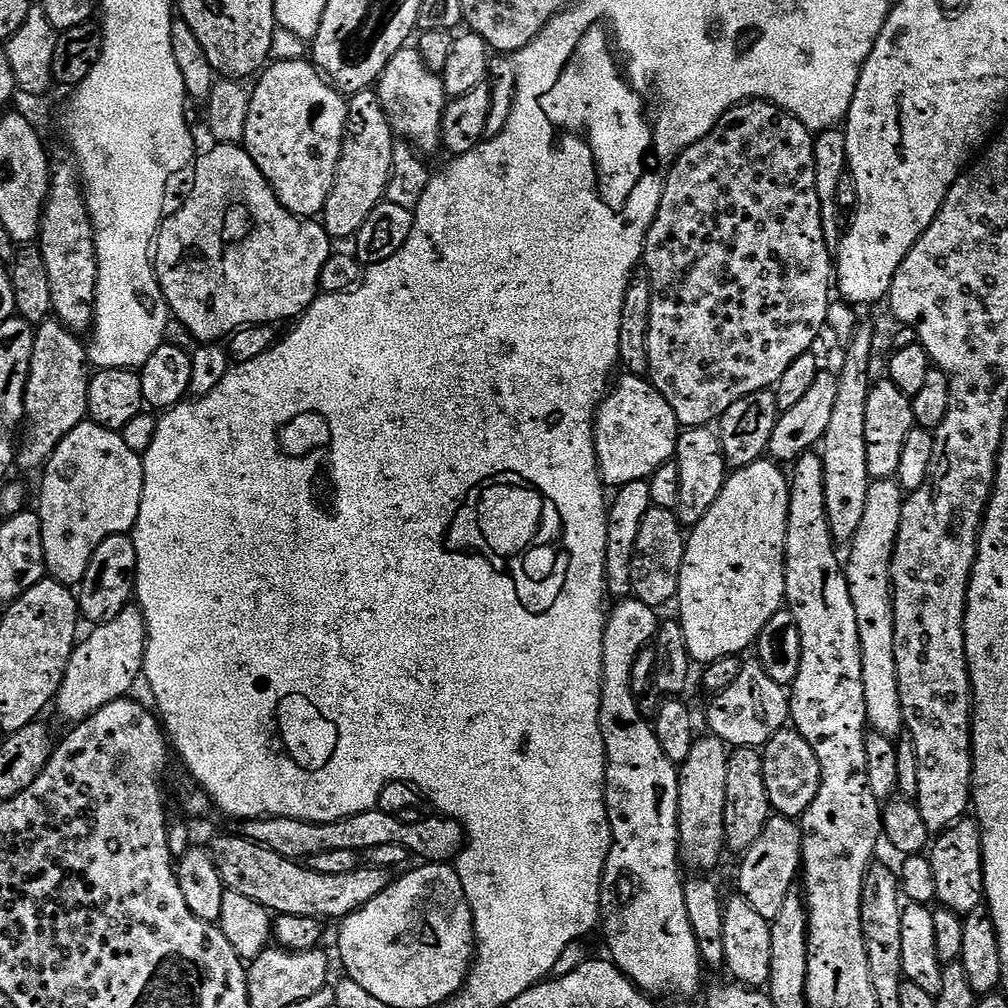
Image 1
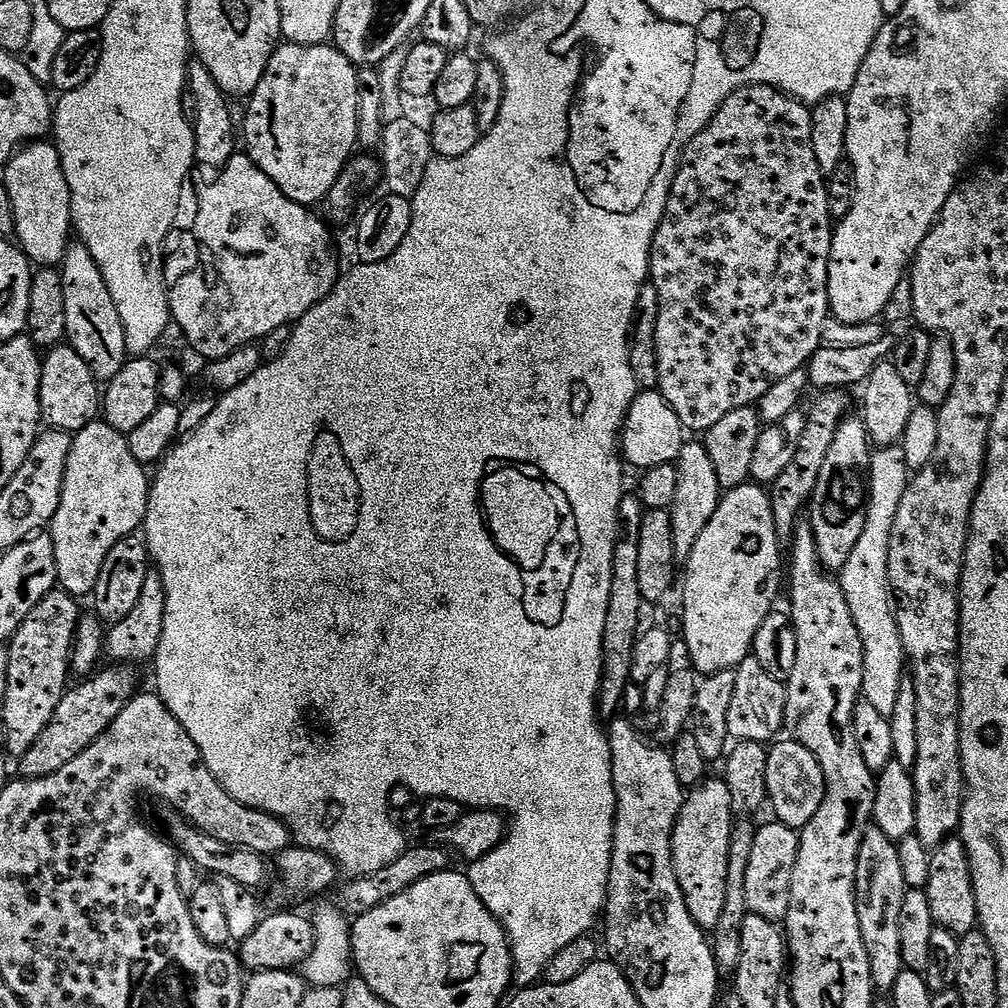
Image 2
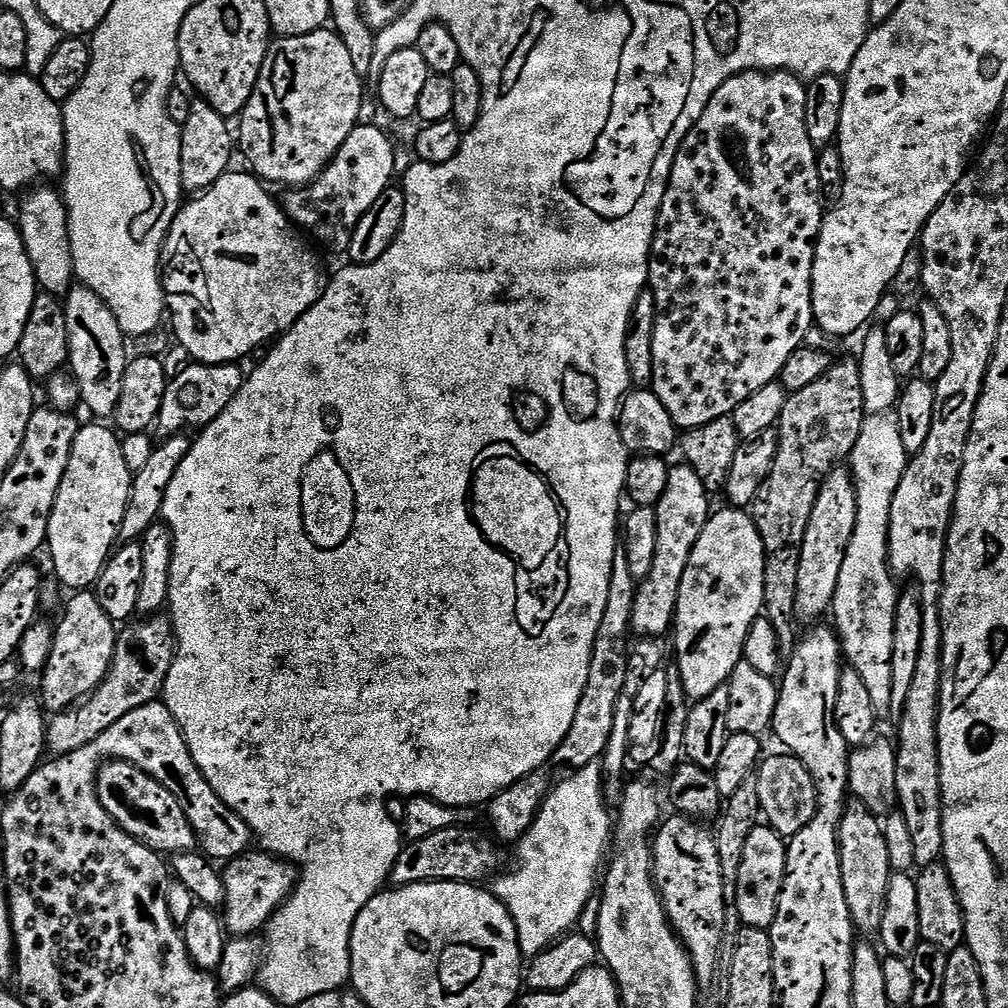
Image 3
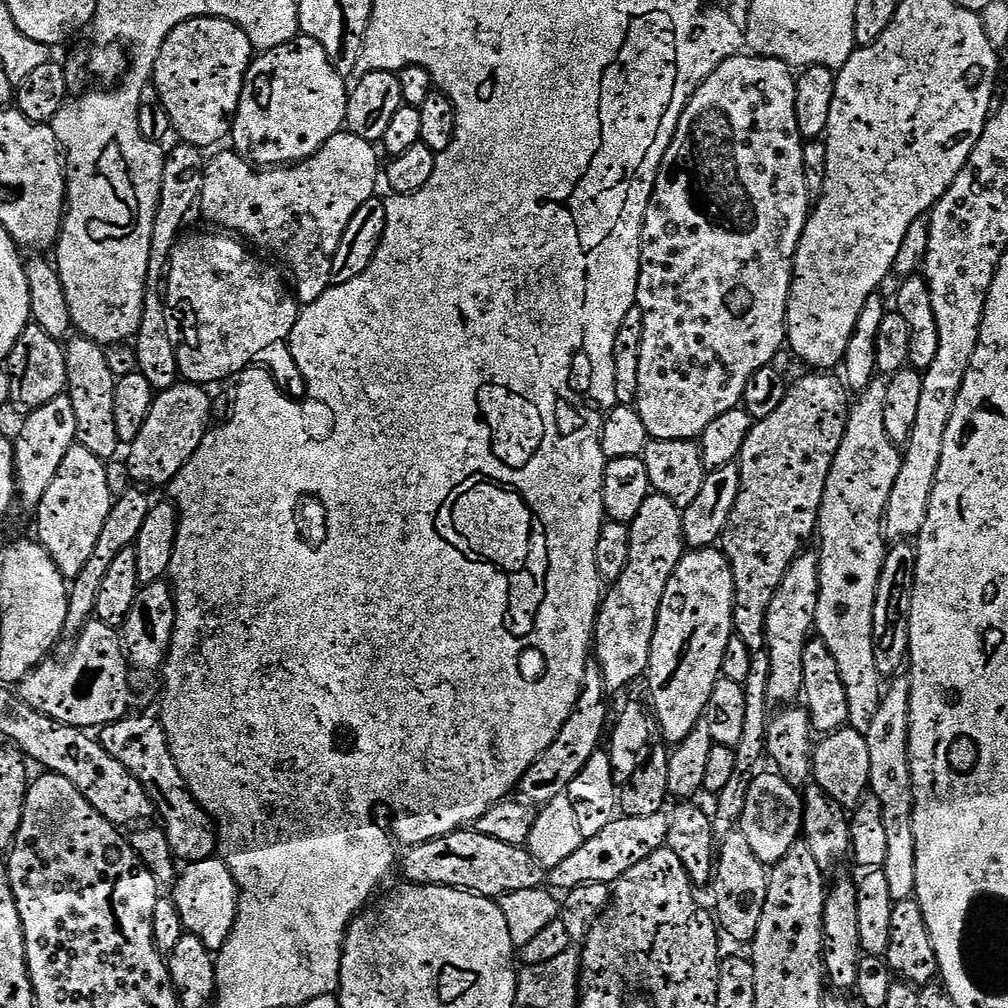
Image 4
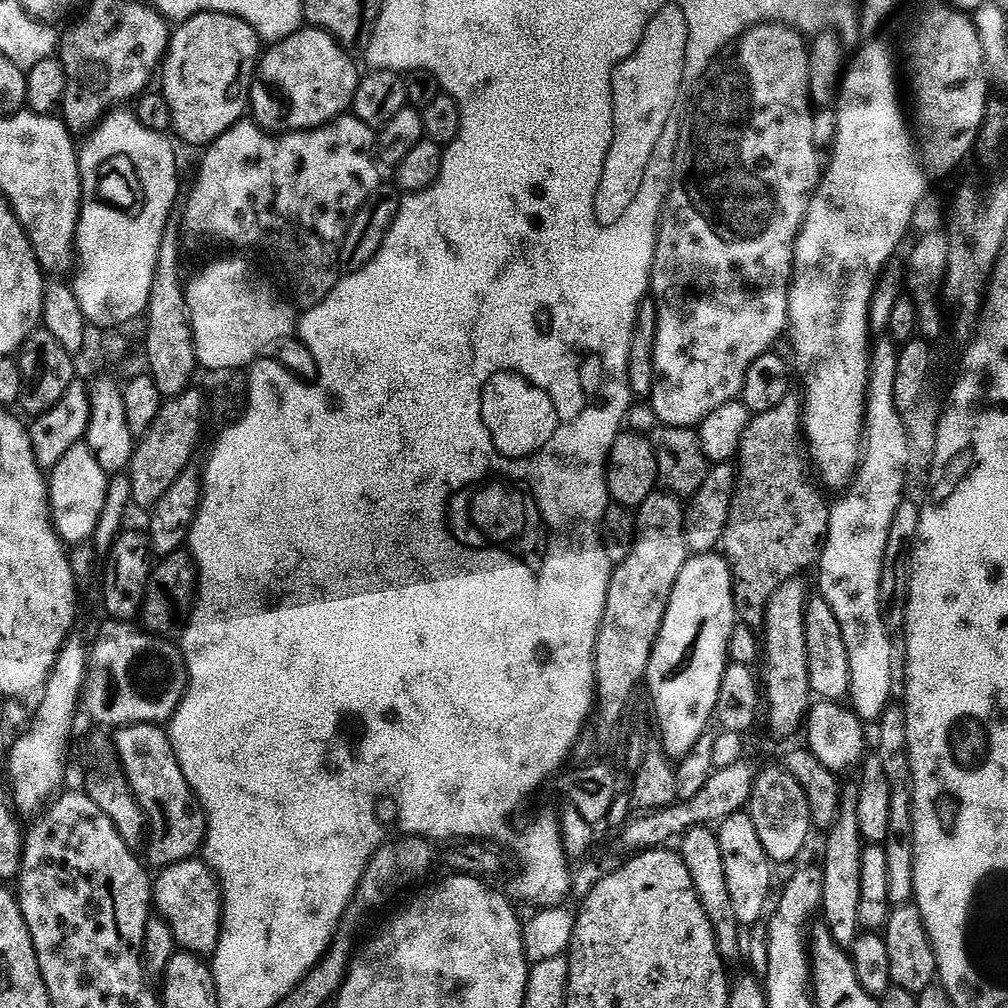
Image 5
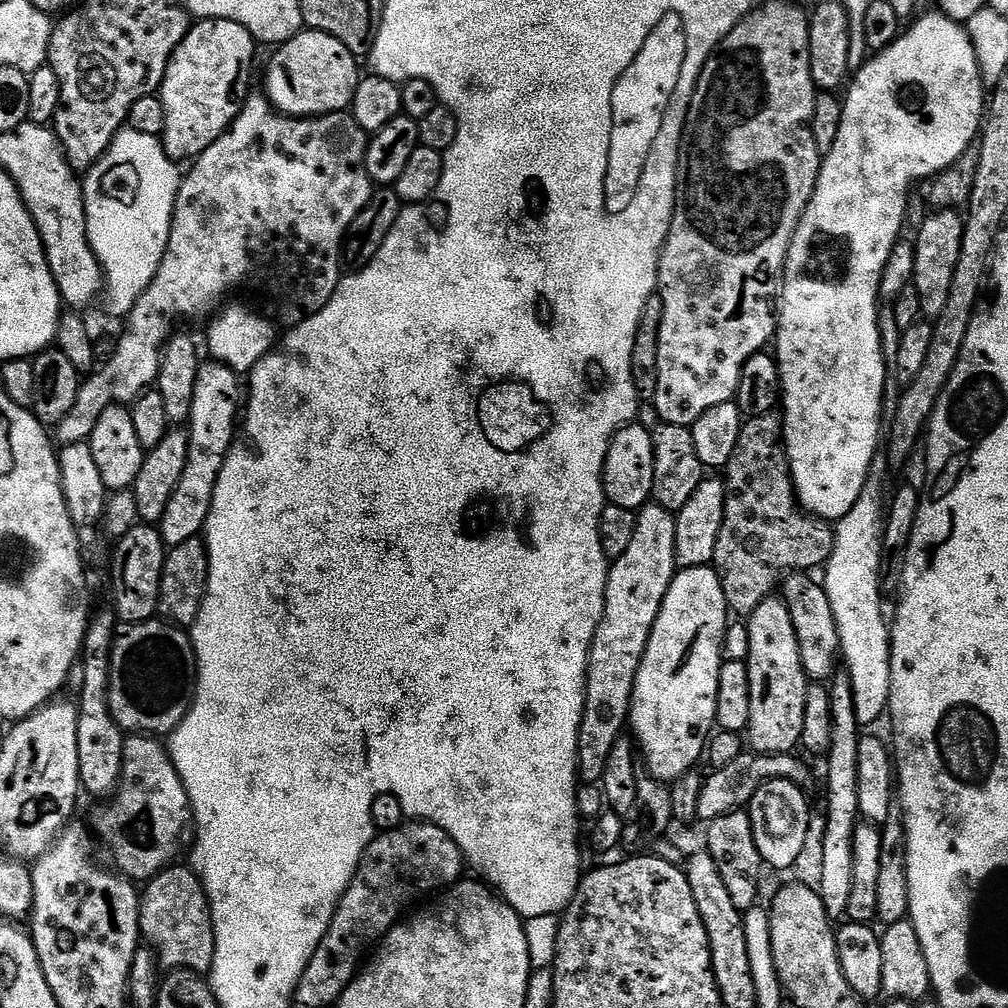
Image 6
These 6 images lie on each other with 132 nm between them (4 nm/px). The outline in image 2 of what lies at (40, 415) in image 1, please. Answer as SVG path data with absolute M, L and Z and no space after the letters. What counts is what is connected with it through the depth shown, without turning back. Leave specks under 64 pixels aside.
M57 346L47 349L40 366L40 414L49 429L75 434L93 419L92 411L98 408L98 381L96 375L82 362L82 358L71 346Z

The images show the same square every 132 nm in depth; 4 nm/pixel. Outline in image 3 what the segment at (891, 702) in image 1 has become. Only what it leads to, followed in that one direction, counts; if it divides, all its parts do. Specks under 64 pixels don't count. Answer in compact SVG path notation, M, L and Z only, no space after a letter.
M883 412L877 416L868 416L867 419L865 419L862 430L858 434L858 442L853 446L850 457L850 471L852 473L852 482L856 487L857 506L856 521L854 522L854 534L850 538L850 542L846 546L846 554L842 558L842 570L838 574L838 590L834 594L834 598L832 599L832 606L830 609L831 619L836 619L834 628L838 633L843 659L847 661L851 668L858 670L858 675L861 676L862 682L866 686L866 691L870 694L870 702L874 702L874 710L876 711L877 717L880 718L884 718L884 716L887 717L891 710L891 658L893 657L894 622L898 599L898 589L896 590L895 584L897 581L894 579L894 573L892 569L888 567L888 527L890 526L890 506L892 505L894 494L898 490L898 482L902 482L902 474L908 468L909 459L910 453L902 446L902 437L898 435L898 422L896 421L895 415L893 415L892 412Z

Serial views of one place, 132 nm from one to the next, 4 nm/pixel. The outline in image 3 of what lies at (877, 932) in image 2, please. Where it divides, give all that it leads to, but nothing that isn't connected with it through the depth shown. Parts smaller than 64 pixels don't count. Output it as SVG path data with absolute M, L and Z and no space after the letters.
M853 801L845 809L845 823L840 825L837 837L843 893L846 894L853 925L859 931L877 933L887 913L889 878L892 873L881 821L860 801Z

